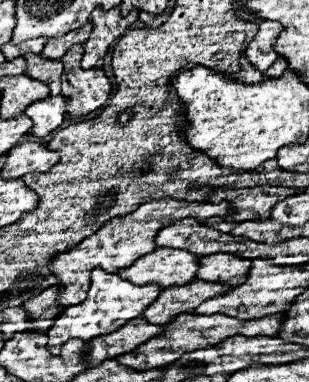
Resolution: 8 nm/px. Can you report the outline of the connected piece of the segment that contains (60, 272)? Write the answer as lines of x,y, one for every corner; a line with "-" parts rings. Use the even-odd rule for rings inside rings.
163,198
163,200
141,204
135,212
131,212
127,216
119,216
119,218
109,220
103,228
99,228
93,236
85,238
79,246
75,246
69,252
63,252
63,254
55,256
49,262
51,272
61,280
61,292
59,292
61,304
63,306
73,306
73,304
81,304
81,300
87,298
93,268
101,266
103,270
119,272
123,268
129,268
137,258
141,258
149,252
155,252
159,248
155,244
155,236
161,228
177,222
177,220
183,220
187,216
205,222
211,216
229,216
231,212
233,212
231,204
227,206
225,202
211,204
211,202
183,202
183,200

